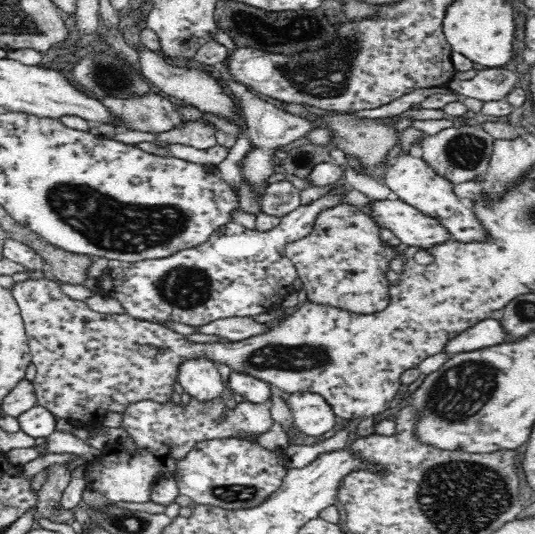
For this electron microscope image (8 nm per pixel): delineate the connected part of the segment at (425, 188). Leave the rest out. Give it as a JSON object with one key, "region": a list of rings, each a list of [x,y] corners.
{"region":[[[409,154],[398,156],[392,161],[390,167],[385,171],[386,187],[397,195],[400,201],[406,202],[423,213],[426,217],[433,217],[448,234],[448,239],[468,243],[476,240],[483,240],[487,233],[481,228],[477,217],[474,217],[473,210],[465,200],[460,200],[452,192],[452,184],[440,176],[436,176],[433,169],[426,165],[425,161],[415,159]]]}

